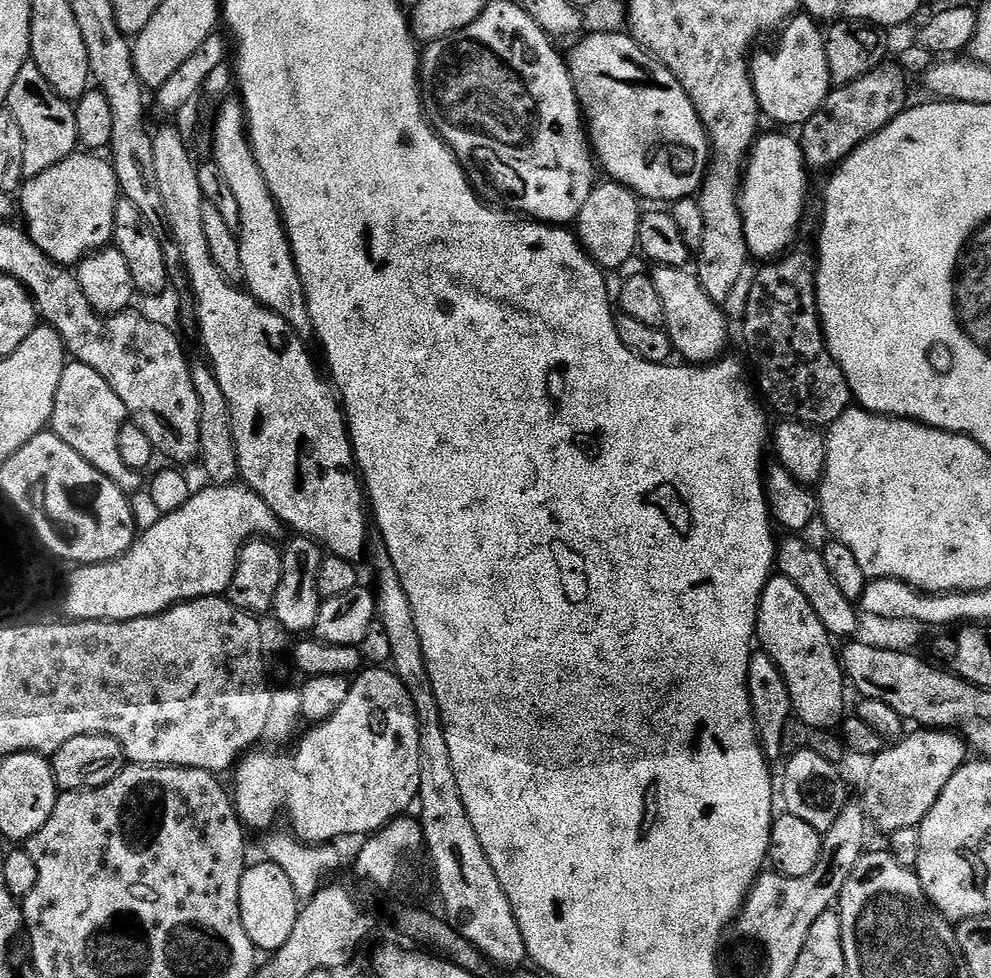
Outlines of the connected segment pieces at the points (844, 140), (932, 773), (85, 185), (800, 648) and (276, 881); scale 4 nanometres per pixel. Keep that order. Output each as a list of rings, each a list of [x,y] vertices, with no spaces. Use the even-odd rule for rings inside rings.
[[[888,62],[858,78],[858,82],[833,87],[824,105],[799,129],[798,143],[805,165],[813,173],[824,172],[823,174],[839,168],[850,153],[858,150],[858,146],[865,144],[871,136],[881,132],[895,116],[905,111],[909,103],[908,81],[909,77],[902,67]]]
[[[917,729],[905,735],[893,746],[885,747],[879,755],[871,759],[868,777],[864,780],[864,815],[873,829],[876,828],[883,834],[890,834],[894,830],[906,830],[907,828],[919,828],[926,814],[938,802],[942,790],[946,790],[946,782],[954,778],[954,774],[968,760],[967,741],[956,732],[945,729]]]
[[[77,150],[58,162],[58,166],[50,166],[50,170],[45,170],[43,174],[27,177],[18,193],[18,212],[24,215],[22,224],[28,237],[34,246],[38,246],[38,250],[42,250],[42,254],[49,256],[56,264],[75,266],[85,256],[99,252],[113,243],[114,210],[122,193],[111,163],[100,156],[103,155]]]
[[[779,574],[773,575],[767,586],[764,587],[764,593],[760,599],[760,609],[756,615],[755,639],[762,651],[778,666],[784,679],[784,685],[788,687],[795,719],[815,728],[835,729],[846,716],[846,711],[844,712],[846,677],[842,660],[838,655],[838,648],[832,645],[835,644],[833,637],[829,636],[826,626],[822,626],[822,622],[818,622],[818,614],[814,614],[814,606],[810,606],[810,602],[806,602],[802,590],[798,590],[798,586],[794,586],[794,582],[790,582],[790,578]]]
[[[280,863],[245,867],[240,887],[242,926],[246,926],[250,942],[261,953],[271,954],[286,946],[286,941],[294,930],[294,922],[298,922],[301,907],[302,901],[297,896],[290,878],[286,878],[286,870],[282,870]]]

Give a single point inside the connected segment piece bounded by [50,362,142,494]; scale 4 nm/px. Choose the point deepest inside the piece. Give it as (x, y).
(88, 416)

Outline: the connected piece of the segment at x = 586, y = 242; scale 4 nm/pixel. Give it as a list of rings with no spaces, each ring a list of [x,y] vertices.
[[[615,182],[597,183],[586,206],[582,206],[574,221],[574,231],[581,248],[604,270],[617,270],[628,258],[638,252],[638,226],[642,215],[641,201],[631,188]]]

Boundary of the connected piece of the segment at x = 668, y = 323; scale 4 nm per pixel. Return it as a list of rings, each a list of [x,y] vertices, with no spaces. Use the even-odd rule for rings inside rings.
[[[684,268],[651,269],[650,275],[654,282],[654,290],[658,290],[658,298],[662,298],[664,323],[662,325],[672,343],[675,355],[685,356],[692,366],[703,366],[713,363],[725,355],[724,347],[728,344],[728,327],[730,321],[724,309],[715,304],[702,290],[700,279]]]

